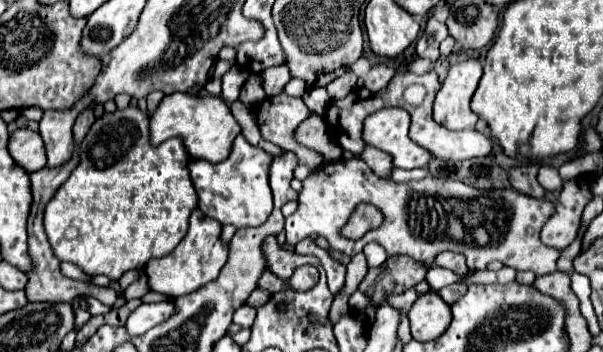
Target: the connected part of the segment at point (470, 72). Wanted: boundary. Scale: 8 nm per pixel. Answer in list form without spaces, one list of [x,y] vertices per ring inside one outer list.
[[[475,59],[457,63],[449,69],[447,79],[433,103],[433,119],[447,129],[473,129],[477,115],[469,109],[469,101],[481,79],[481,63]]]

